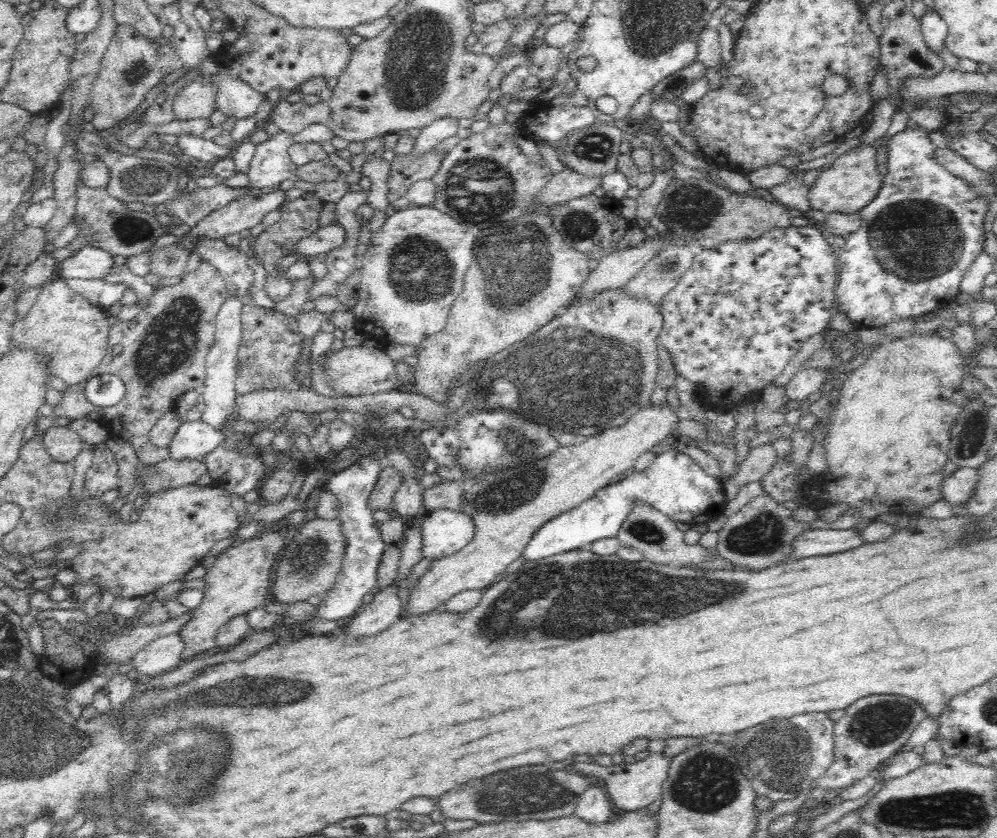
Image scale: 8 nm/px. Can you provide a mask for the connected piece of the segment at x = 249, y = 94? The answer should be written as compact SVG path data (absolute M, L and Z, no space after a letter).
M217 55L204 61L201 68L212 75L212 84L217 92L215 105L227 118L237 118L238 122L250 118L262 105L264 94L243 80L232 78Z

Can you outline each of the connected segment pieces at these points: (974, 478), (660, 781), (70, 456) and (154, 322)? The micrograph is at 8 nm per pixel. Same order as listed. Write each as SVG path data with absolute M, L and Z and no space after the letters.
M957 467L950 475L944 475L941 491L943 498L952 505L972 498L973 490L979 481L978 471L972 467Z
M650 753L643 760L635 761L634 763L621 763L609 766L601 766L600 764L590 762L586 758L576 760L572 764L572 770L586 777L598 777L602 784L605 784L606 794L609 796L611 803L623 811L634 812L638 809L646 809L658 798L661 798L662 788L666 779L668 779L668 770L670 770L671 758L666 754Z
M68 426L48 428L44 433L44 449L56 461L73 462L84 450L84 444L80 436Z
M202 262L194 271L189 272L175 285L165 284L154 290L148 306L130 322L118 321L109 331L108 348L102 363L92 372L93 377L102 374L117 375L126 385L124 398L114 406L96 406L85 395L85 383L76 384L62 392L62 401L53 406L54 416L69 419L84 419L88 414L98 414L96 420L110 430L110 438L123 439L133 445L137 458L147 466L157 466L171 459L168 449L150 443L152 427L174 408L177 396L194 389L201 390L207 378L207 360L216 335L216 316L228 299L228 289L222 274L210 262Z

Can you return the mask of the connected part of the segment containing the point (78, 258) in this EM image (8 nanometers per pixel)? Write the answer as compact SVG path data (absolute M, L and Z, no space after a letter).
M86 245L60 262L56 277L102 280L115 269L113 257L104 249Z

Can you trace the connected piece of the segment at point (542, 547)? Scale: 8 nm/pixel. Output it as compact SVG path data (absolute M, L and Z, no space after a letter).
M660 449L652 466L646 470L635 471L625 476L623 480L609 484L593 494L592 498L582 502L580 506L546 522L532 536L522 552L522 557L526 561L540 560L553 554L582 549L601 538L616 537L624 520L636 506L636 502L645 502L648 506L663 512L674 522L680 520L698 525L716 520L723 514L728 501L722 482L713 474L706 472L686 454L672 449Z

